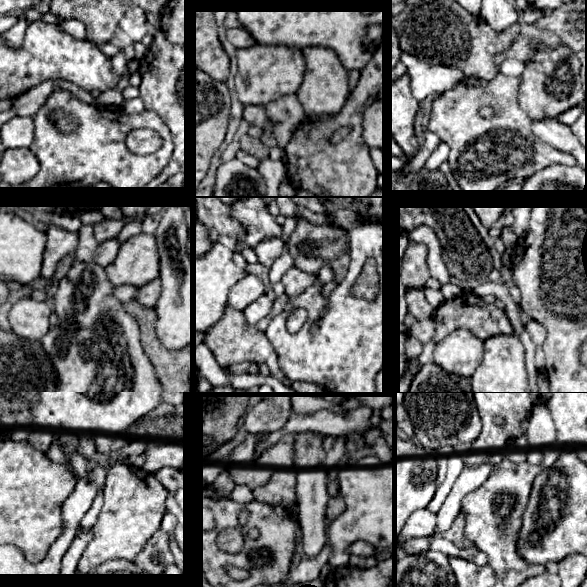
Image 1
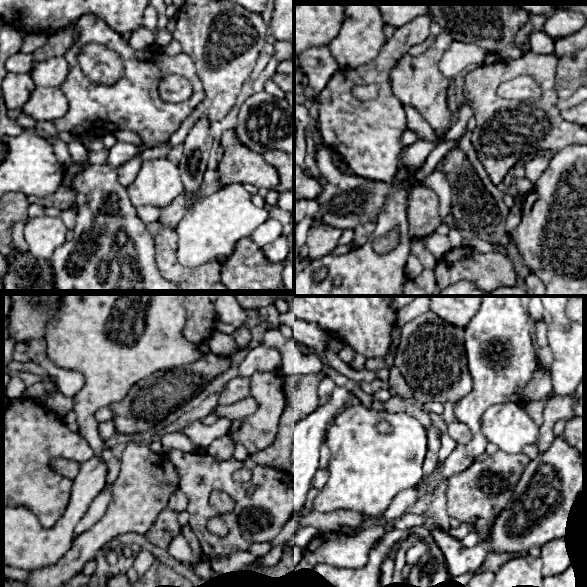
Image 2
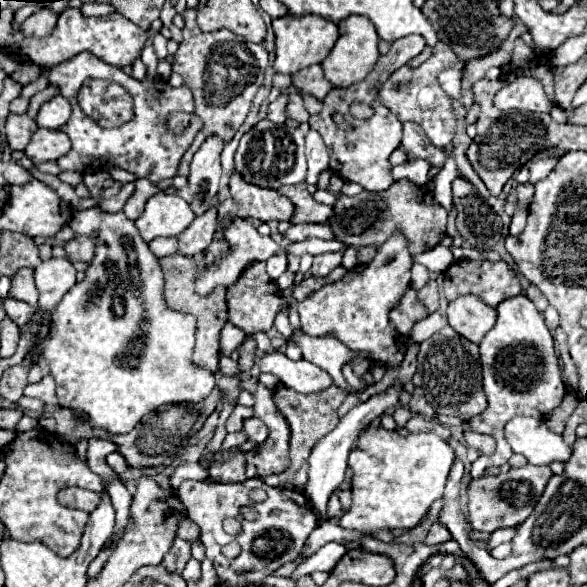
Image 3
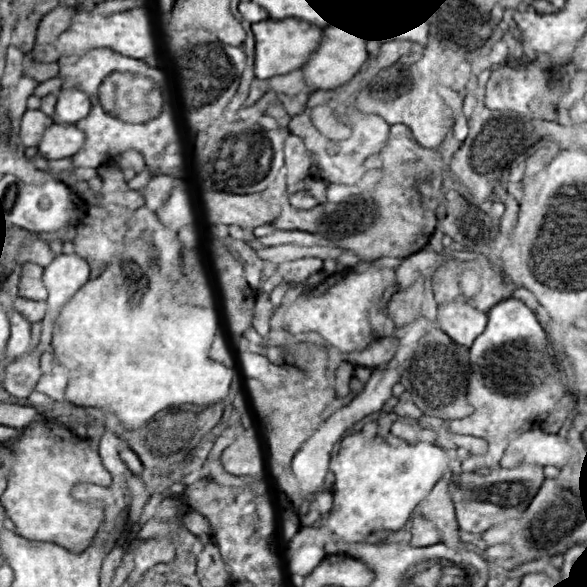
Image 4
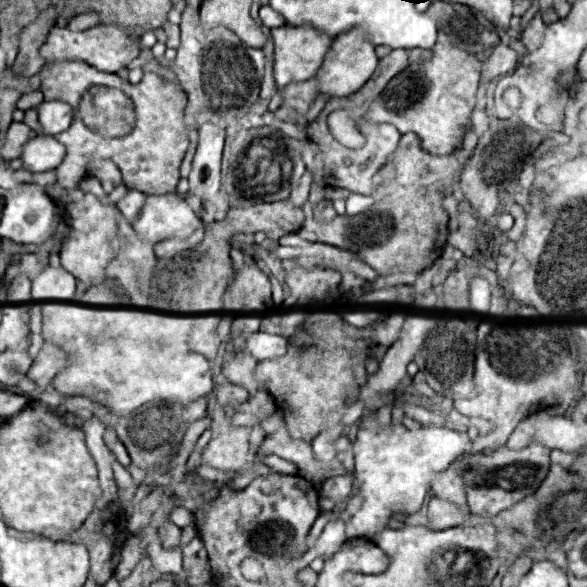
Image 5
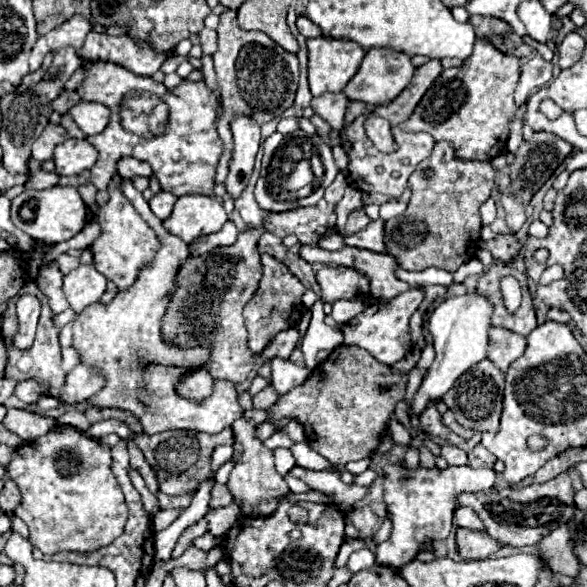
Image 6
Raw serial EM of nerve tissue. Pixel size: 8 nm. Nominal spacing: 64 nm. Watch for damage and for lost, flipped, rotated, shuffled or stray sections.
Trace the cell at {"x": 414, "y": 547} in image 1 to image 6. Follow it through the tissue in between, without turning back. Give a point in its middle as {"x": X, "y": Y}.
{"x": 472, "y": 546}

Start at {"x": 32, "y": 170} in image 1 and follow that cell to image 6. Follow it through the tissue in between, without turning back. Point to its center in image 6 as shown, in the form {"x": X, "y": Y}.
{"x": 73, "y": 158}

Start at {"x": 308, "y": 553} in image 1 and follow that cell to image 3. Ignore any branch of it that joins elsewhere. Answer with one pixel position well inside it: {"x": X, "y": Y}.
{"x": 329, "y": 461}

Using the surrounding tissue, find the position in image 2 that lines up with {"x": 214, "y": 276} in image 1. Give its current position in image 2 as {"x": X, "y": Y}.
{"x": 236, "y": 217}

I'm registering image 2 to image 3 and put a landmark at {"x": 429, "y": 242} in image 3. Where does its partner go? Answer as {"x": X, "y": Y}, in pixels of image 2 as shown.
{"x": 424, "y": 228}

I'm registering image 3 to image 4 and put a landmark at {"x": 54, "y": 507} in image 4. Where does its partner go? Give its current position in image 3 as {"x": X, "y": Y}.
{"x": 42, "y": 510}

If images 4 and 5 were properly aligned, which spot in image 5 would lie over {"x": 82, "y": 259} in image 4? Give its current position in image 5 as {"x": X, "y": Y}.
{"x": 69, "y": 274}

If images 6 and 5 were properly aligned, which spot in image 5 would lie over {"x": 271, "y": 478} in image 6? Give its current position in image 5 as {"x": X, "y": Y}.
{"x": 244, "y": 452}

